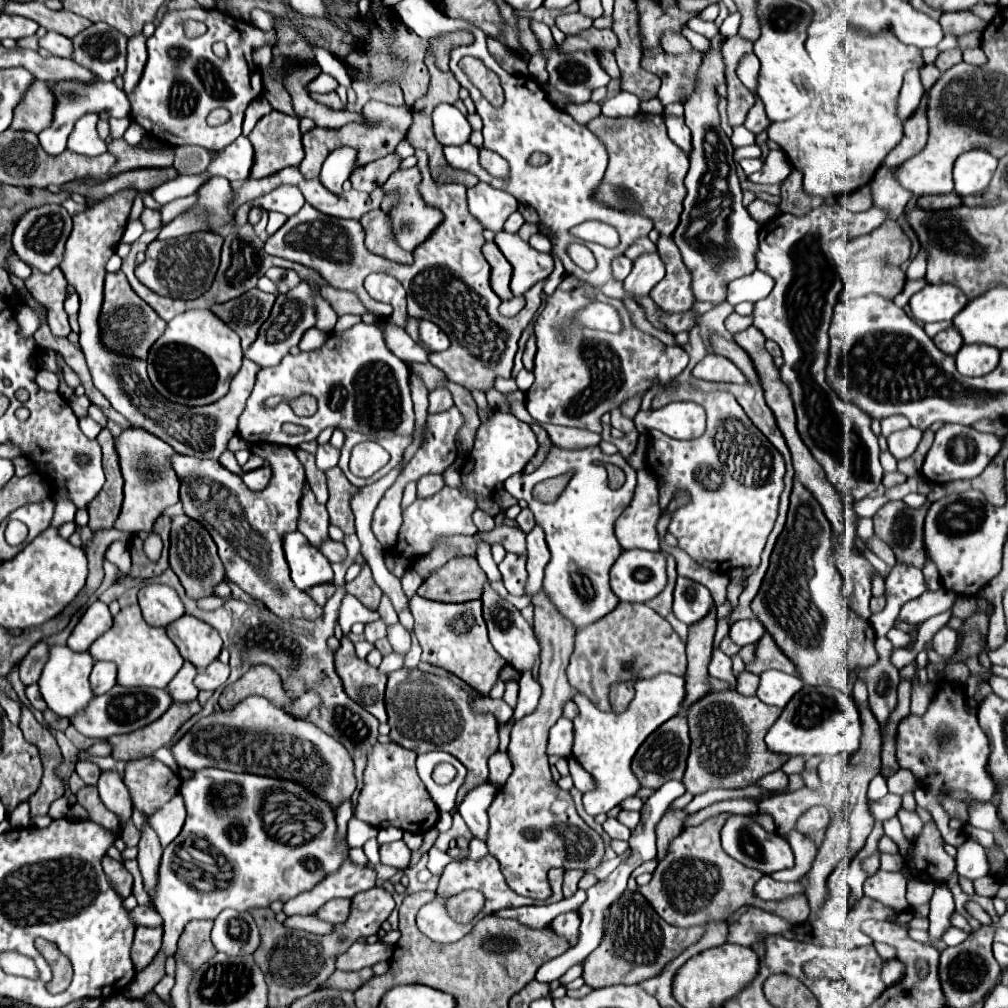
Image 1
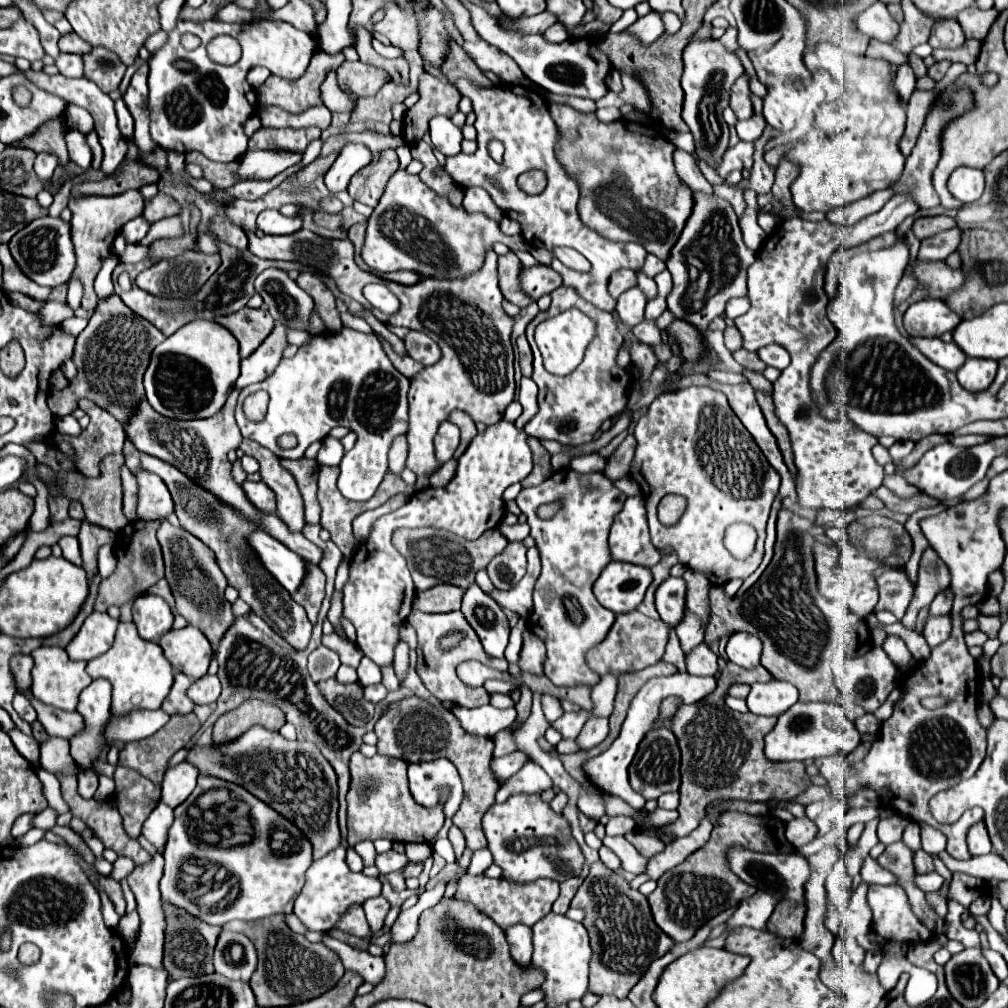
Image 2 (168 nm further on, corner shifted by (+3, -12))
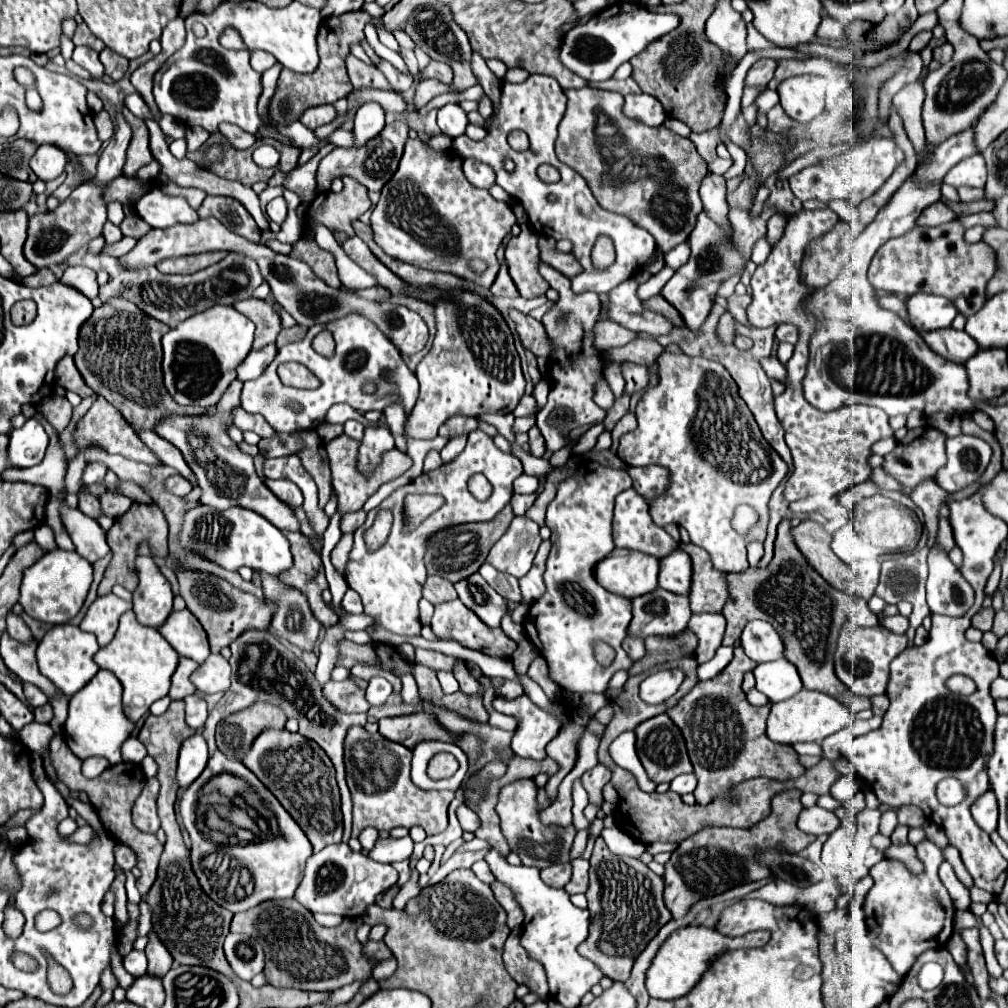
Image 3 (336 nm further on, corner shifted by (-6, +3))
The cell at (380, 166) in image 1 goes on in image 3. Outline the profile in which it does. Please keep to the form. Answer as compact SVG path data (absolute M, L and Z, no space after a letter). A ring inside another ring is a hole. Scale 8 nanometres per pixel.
M399 119L391 125L385 125L385 129L379 133L379 137L375 137L373 141L369 141L367 145L363 145L361 149L343 149L343 147L335 147L329 155L325 155L319 163L317 169L317 187L321 191L331 187L331 179L333 177L353 177L355 181L359 181L361 185L365 185L369 191L381 191L383 185L393 177L393 173L397 171L399 159L403 155L403 147L407 143L407 133L409 133L409 125L405 119Z

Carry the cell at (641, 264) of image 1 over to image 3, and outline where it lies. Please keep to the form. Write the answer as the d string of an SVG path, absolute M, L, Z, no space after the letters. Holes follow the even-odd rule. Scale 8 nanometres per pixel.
M631 277L609 293L609 319L637 333L667 335L673 325L659 313L645 309L643 301L637 297L637 289L639 283L635 277Z

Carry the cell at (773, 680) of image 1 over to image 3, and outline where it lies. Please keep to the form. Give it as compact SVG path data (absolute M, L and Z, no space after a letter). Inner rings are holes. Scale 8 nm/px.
M787 659L761 663L753 669L753 675L757 679L757 689L767 695L771 703L785 701L803 689L795 665L791 665Z

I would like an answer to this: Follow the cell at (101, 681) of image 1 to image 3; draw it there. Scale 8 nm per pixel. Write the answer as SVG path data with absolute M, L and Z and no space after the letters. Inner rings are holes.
M101 669L79 693L75 693L69 701L69 717L63 725L63 733L65 733L65 739L67 739L67 745L71 747L71 751L79 757L79 759L87 759L87 757L105 757L111 765L115 763L121 763L121 745L123 741L131 735L135 723L131 723L125 713L123 713L123 707L121 707L121 683L119 679L111 673L111 671L105 671Z

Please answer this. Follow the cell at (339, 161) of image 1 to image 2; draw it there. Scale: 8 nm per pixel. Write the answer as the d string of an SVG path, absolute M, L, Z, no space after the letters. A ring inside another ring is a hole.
M356 142L346 144L340 156L336 158L336 162L330 166L330 170L324 176L330 192L336 194L340 190L346 190L354 172L362 170L366 164L370 164L370 160L372 160L372 152L368 150L368 146L356 144Z

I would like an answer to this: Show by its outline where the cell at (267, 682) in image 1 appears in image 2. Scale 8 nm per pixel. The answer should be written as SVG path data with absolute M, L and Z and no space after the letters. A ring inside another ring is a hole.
M246 700L246 704L238 706L234 712L220 716L212 728L212 744L228 744L242 736L248 728L260 724L268 730L280 730L286 718L284 712L272 704L262 704L260 700Z

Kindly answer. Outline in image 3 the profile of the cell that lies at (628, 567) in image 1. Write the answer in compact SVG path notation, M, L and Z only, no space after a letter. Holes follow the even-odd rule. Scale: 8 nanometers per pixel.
M615 549L595 569L601 587L627 599L645 595L657 587L659 559L631 549Z

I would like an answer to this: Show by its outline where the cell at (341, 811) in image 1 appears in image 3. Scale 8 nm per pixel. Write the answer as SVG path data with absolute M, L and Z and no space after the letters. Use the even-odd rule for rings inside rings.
M347 843L327 845L319 853L307 859L305 877L295 893L295 899L305 905L311 913L335 913L341 917L361 917L365 907L387 887L397 883L397 871L391 865L371 861L363 853L351 851Z

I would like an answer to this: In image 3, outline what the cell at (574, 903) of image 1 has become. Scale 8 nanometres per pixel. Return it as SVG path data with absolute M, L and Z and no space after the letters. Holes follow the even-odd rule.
M521 927L513 929L505 943L505 951L503 951L505 967L517 983L527 985L531 993L537 993L541 999L547 999L549 987L547 987L547 975L543 973L543 965L527 957L527 951L523 949L523 945L519 945L519 937L521 937Z

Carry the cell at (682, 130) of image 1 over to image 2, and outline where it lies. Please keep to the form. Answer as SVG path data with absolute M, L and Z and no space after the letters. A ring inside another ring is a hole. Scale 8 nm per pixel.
M676 150L674 152L674 164L676 164L676 172L678 176L684 180L684 184L692 190L692 192L702 192L702 194L712 194L712 186L710 182L700 174L698 166L694 164L694 156L684 152L684 150Z

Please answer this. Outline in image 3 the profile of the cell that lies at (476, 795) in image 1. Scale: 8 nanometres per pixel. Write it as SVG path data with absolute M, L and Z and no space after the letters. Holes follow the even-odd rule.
M493 847L485 855L485 861L491 873L513 889L519 905L525 911L521 945L531 957L543 963L549 981L549 995L563 1007L577 1007L581 997L591 991L591 987L603 977L603 973L577 951L577 945L581 945L589 937L589 911L575 907L563 889L543 885L543 881L539 879L539 869L535 867L513 867Z

